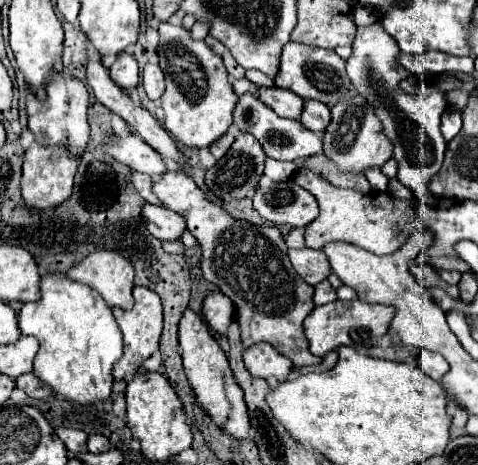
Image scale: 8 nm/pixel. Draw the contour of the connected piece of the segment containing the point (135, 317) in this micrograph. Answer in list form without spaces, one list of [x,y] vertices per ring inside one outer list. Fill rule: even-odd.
[[[134,287],[134,301],[136,303],[134,303],[132,311],[122,311],[118,307],[112,309],[114,319],[124,335],[124,355],[122,355],[122,361],[114,367],[116,381],[126,379],[128,375],[134,375],[140,369],[140,365],[158,351],[158,341],[160,341],[160,333],[162,333],[162,301],[154,291],[150,291],[146,287]]]

